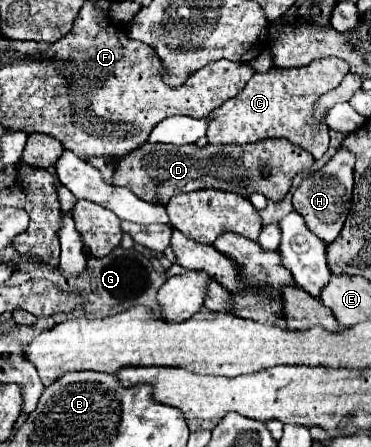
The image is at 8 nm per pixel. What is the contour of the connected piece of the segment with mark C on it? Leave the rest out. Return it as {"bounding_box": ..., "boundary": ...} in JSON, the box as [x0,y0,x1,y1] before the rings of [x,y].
{"bounding_box":[208,58,348,158],"boundary":[[[322,58],[314,60],[304,68],[270,68],[268,72],[260,74],[256,72],[250,82],[234,96],[230,98],[222,108],[216,110],[216,120],[208,126],[208,142],[210,144],[248,144],[258,142],[264,138],[286,138],[294,146],[304,148],[312,158],[322,158],[328,150],[328,128],[322,122],[320,130],[314,130],[312,120],[312,104],[318,96],[324,92],[336,88],[342,78],[348,74],[348,64],[338,58]]]}

